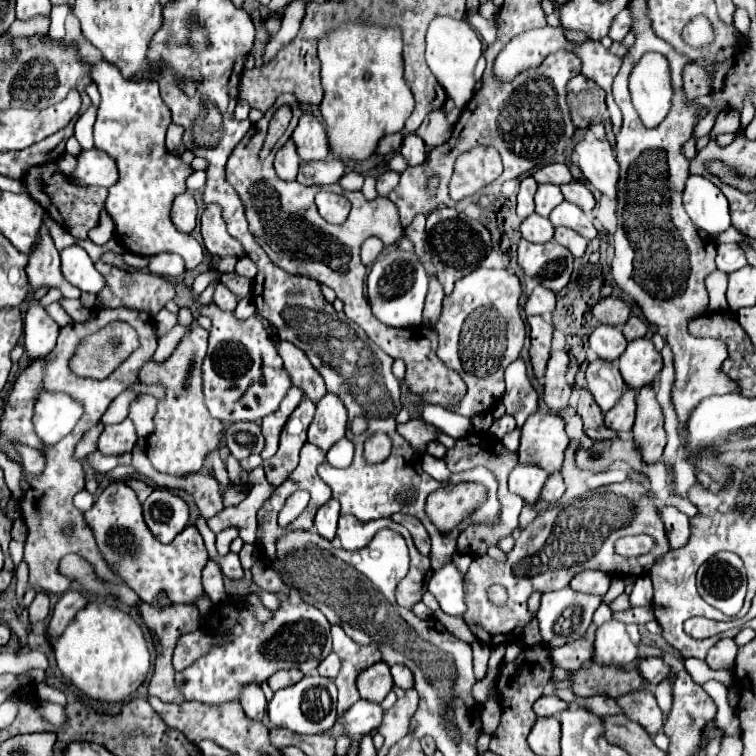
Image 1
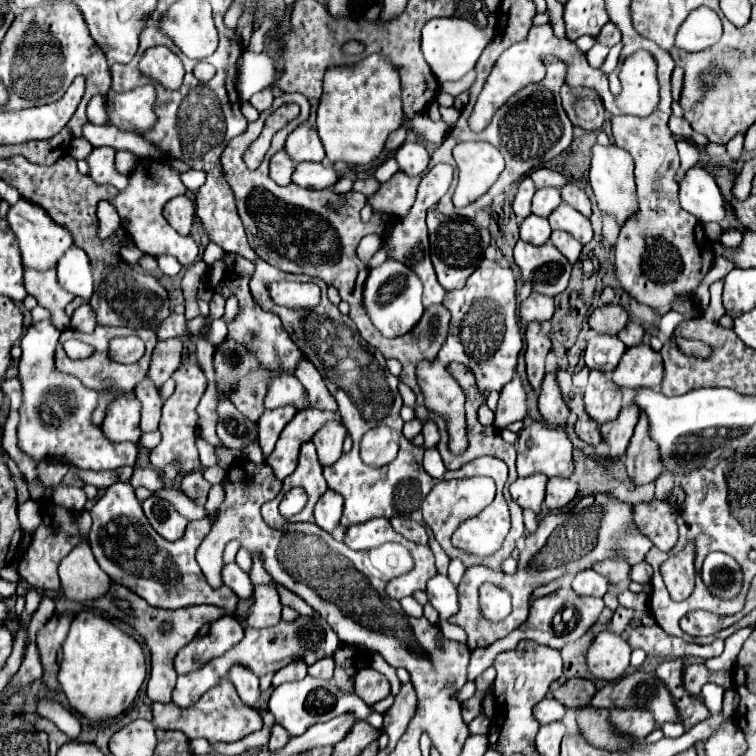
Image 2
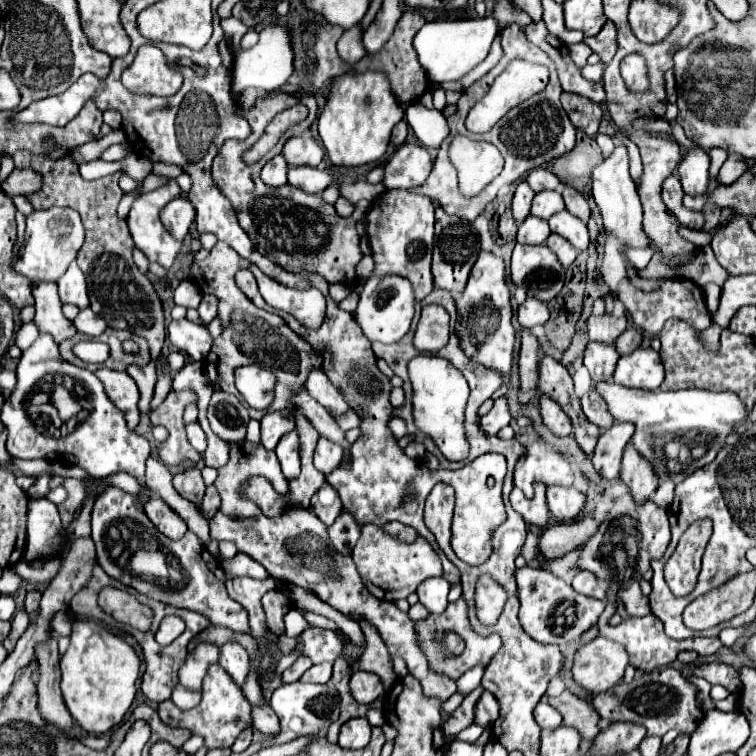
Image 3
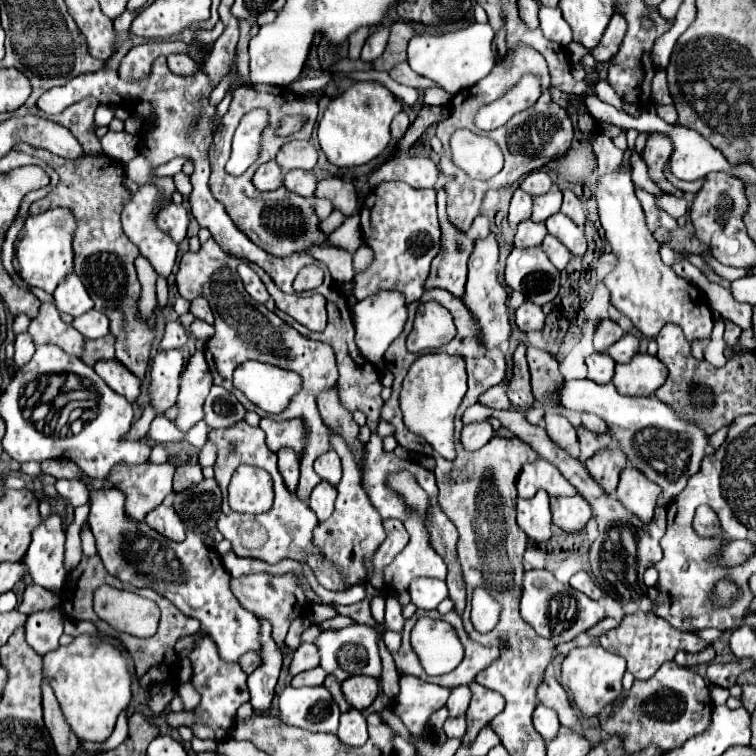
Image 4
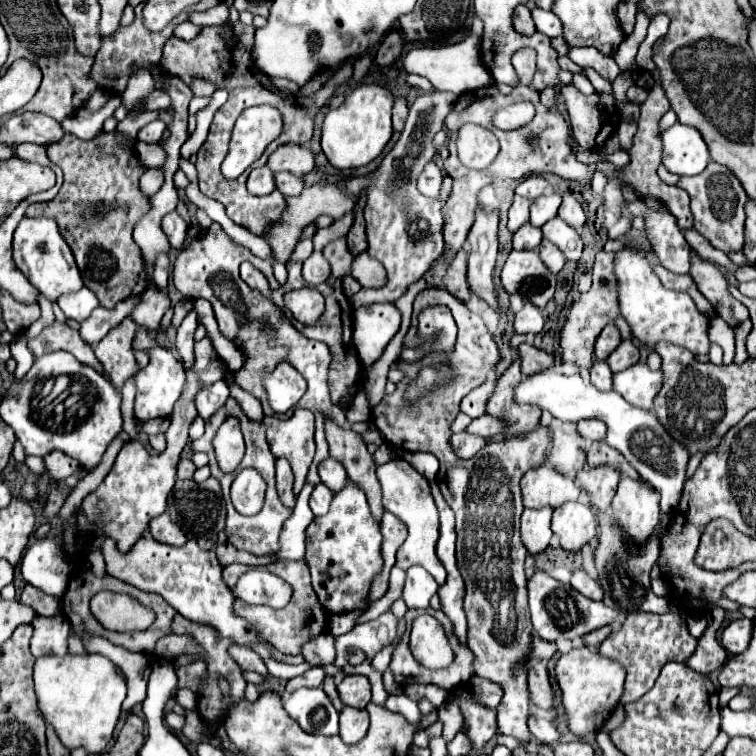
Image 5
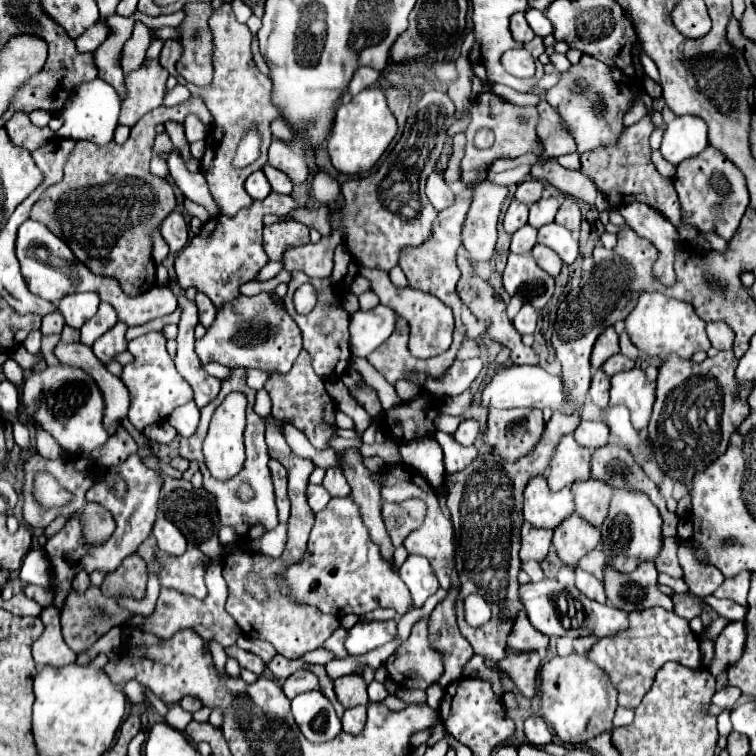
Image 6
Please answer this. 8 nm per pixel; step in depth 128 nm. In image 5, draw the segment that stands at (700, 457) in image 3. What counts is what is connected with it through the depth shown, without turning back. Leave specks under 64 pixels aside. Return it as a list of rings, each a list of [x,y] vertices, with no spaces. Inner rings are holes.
[[[546,368],[542,372],[536,372],[528,378],[524,378],[514,388],[514,400],[518,404],[534,404],[540,410],[548,410],[558,420],[570,420],[578,422],[584,418],[598,418],[608,426],[606,442],[620,450],[622,456],[648,480],[654,490],[660,494],[660,510],[670,514],[676,510],[682,486],[686,478],[686,464],[688,464],[688,450],[678,444],[668,432],[664,432],[664,426],[656,420],[656,414],[650,410],[636,408],[628,404],[620,394],[616,392],[596,392],[592,388],[588,376],[564,376],[558,374],[554,368]]]

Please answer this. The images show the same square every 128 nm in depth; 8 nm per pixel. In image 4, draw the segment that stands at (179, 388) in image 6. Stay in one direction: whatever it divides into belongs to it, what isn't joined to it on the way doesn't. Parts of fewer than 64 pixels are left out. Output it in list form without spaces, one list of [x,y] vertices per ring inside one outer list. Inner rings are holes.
[[[180,350],[158,352],[152,358],[148,396],[150,396],[150,406],[156,410],[156,414],[162,414],[176,404],[182,366],[184,366],[184,358]]]

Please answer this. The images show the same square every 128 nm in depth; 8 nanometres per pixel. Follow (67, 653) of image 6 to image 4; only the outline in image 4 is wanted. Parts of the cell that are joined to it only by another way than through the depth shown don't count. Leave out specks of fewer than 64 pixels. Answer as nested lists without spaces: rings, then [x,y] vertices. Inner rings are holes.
[[[42,610],[42,612],[34,612],[28,616],[28,622],[26,622],[26,640],[28,644],[36,650],[36,652],[42,656],[50,650],[56,650],[60,644],[60,636],[62,636],[62,626],[64,626],[64,614],[60,610]]]

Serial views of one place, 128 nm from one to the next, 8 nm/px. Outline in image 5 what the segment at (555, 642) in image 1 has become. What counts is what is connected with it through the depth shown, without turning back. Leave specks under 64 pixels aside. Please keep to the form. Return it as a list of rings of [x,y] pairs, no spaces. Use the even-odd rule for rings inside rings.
[[[536,572],[528,580],[528,600],[530,600],[530,614],[532,614],[532,626],[536,634],[548,642],[554,642],[556,638],[576,638],[584,636],[596,628],[614,624],[618,612],[614,608],[608,608],[604,602],[588,600],[586,596],[580,596],[570,584],[562,584],[548,576],[546,572]],[[444,702],[440,708],[438,708],[438,716],[440,716],[440,722],[444,724],[444,730],[442,730],[442,738],[446,742],[450,742],[458,732],[460,732],[460,726],[462,726],[462,714],[460,714],[460,708],[452,702]]]

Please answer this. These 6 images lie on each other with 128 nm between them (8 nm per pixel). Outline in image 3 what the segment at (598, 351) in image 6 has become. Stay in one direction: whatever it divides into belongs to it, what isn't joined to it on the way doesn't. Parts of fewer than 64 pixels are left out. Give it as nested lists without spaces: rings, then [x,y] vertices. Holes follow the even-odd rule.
[[[612,314],[590,316],[588,318],[588,336],[592,342],[614,344],[614,340],[626,330],[626,318],[614,318]]]

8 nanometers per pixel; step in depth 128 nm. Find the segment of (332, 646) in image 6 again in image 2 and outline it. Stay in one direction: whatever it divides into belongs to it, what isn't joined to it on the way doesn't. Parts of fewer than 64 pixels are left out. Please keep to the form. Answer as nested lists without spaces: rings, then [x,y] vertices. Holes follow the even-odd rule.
[[[302,660],[292,662],[286,668],[278,670],[276,676],[274,676],[274,680],[272,680],[272,686],[276,688],[276,686],[280,686],[284,682],[294,682],[295,680],[303,679],[307,675],[308,669],[308,666],[303,662]]]

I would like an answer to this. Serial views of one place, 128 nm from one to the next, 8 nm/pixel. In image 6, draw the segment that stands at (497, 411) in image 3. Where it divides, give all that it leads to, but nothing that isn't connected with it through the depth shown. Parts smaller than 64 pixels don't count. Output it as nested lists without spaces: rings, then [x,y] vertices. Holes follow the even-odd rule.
[[[436,432],[436,440],[440,442],[440,446],[444,450],[444,464],[446,464],[448,474],[464,470],[478,456],[474,446],[468,446],[468,448],[460,446],[446,432]]]

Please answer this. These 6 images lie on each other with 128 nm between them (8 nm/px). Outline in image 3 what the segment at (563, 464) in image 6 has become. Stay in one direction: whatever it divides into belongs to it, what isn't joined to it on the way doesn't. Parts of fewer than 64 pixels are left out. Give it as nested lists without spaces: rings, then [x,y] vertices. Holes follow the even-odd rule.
[[[548,396],[540,398],[540,414],[542,414],[546,428],[550,432],[554,432],[556,436],[570,436],[572,434],[572,422],[568,420],[564,410],[554,400],[548,400]]]

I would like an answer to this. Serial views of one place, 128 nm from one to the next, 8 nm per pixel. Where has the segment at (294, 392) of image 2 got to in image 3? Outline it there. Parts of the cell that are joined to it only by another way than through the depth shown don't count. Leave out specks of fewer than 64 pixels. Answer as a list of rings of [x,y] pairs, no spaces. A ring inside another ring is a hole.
[[[306,390],[298,392],[298,394],[294,396],[294,400],[296,400],[296,404],[300,404],[300,408],[304,410],[304,414],[308,414],[308,420],[314,424],[314,428],[320,432],[320,436],[324,436],[324,438],[328,438],[330,442],[342,446],[342,450],[344,450],[344,462],[350,464],[350,454],[348,454],[350,442],[346,440],[344,430],[342,430],[342,428],[336,424],[336,420],[328,414],[328,410],[322,408],[316,400],[312,400],[312,396],[308,396]]]

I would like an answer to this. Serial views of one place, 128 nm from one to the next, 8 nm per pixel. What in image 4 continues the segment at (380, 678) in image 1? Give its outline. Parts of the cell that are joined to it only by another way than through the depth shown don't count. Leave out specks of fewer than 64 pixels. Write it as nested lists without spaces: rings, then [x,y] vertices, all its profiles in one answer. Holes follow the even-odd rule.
[[[350,676],[342,682],[342,694],[350,706],[364,710],[378,696],[378,680],[370,676]]]

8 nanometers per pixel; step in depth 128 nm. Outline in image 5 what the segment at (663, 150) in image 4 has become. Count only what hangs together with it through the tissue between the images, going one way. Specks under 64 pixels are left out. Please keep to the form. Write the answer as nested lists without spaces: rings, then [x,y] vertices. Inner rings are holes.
[[[656,80],[654,88],[650,90],[646,102],[640,105],[640,120],[638,120],[638,127],[634,138],[632,138],[632,146],[626,150],[630,154],[630,162],[626,166],[622,166],[622,172],[618,174],[618,168],[612,164],[612,162],[598,162],[596,164],[596,170],[604,172],[606,178],[620,178],[622,184],[628,184],[634,188],[634,192],[640,194],[640,198],[654,198],[658,202],[662,202],[668,212],[678,220],[678,226],[680,230],[690,230],[692,228],[692,212],[690,212],[690,200],[688,200],[688,194],[676,186],[668,186],[664,184],[658,174],[656,174],[656,168],[660,166],[662,160],[662,141],[659,134],[659,122],[662,116],[670,110],[670,102],[668,98],[664,96],[664,90],[660,86],[660,82]]]

